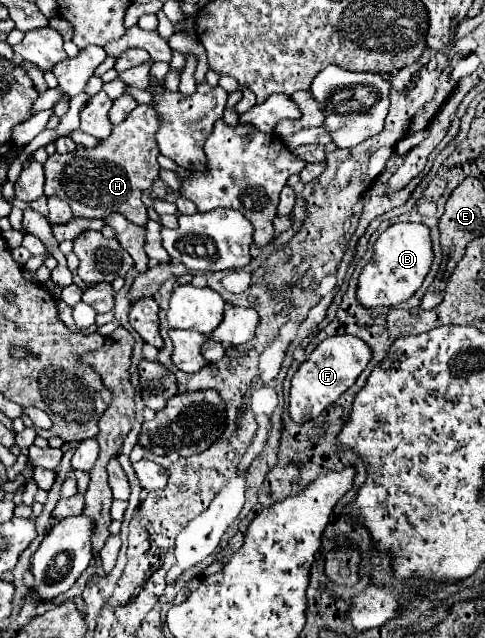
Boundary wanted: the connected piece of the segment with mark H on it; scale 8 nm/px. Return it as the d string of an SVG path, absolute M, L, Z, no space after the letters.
M148 104L136 106L136 110L126 118L126 122L118 124L112 128L112 134L98 144L96 148L76 148L74 152L54 152L48 156L44 162L44 172L46 172L46 184L44 184L44 194L46 196L58 196L62 198L78 218L104 218L110 214L110 210L120 212L126 216L130 222L144 226L148 222L146 206L142 202L142 194L150 192L152 182L158 178L160 164L158 164L158 144L154 140L154 132L158 130L158 114L154 114L154 108Z

